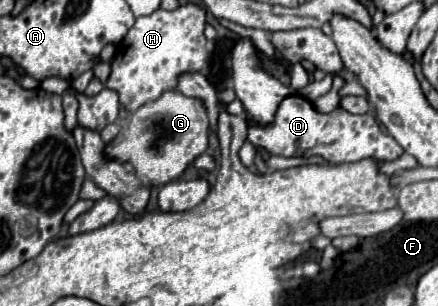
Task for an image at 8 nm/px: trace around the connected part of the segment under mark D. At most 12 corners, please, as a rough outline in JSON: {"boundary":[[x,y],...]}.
{"boundary":[[290,95],[276,119],[248,121],[272,155],[394,161],[404,149],[372,113],[318,113]]}

